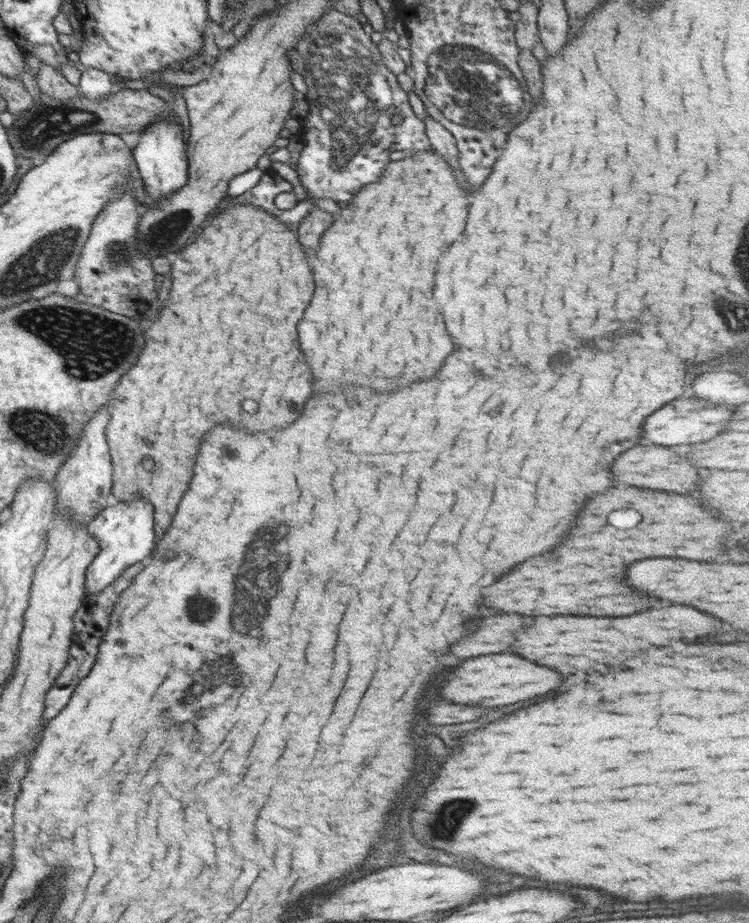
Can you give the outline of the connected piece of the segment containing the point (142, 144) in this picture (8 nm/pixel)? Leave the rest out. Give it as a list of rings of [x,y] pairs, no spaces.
[[[162,119],[140,133],[138,145],[132,150],[135,173],[140,174],[150,198],[161,201],[186,184],[189,177],[187,144],[180,121]]]

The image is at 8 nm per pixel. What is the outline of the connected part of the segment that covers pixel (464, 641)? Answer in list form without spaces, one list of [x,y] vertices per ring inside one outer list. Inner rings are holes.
[[[502,614],[502,616],[486,618],[480,630],[460,638],[460,642],[456,642],[456,646],[452,646],[450,652],[458,658],[502,652],[514,642],[514,632],[518,628],[524,628],[524,622],[520,616]]]

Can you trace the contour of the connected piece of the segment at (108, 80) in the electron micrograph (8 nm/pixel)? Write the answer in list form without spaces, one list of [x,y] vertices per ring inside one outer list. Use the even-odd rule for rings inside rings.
[[[86,67],[86,70],[81,72],[77,88],[80,94],[87,96],[90,100],[101,101],[121,88],[118,83],[117,75],[110,74],[106,70]]]

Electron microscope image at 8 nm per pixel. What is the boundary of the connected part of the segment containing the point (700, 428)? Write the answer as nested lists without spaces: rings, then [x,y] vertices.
[[[672,400],[646,418],[642,438],[652,444],[660,444],[660,446],[702,442],[702,440],[710,440],[716,434],[720,434],[722,424],[728,422],[730,416],[732,416],[732,410],[722,404],[716,406],[716,404],[702,402],[702,400]]]

